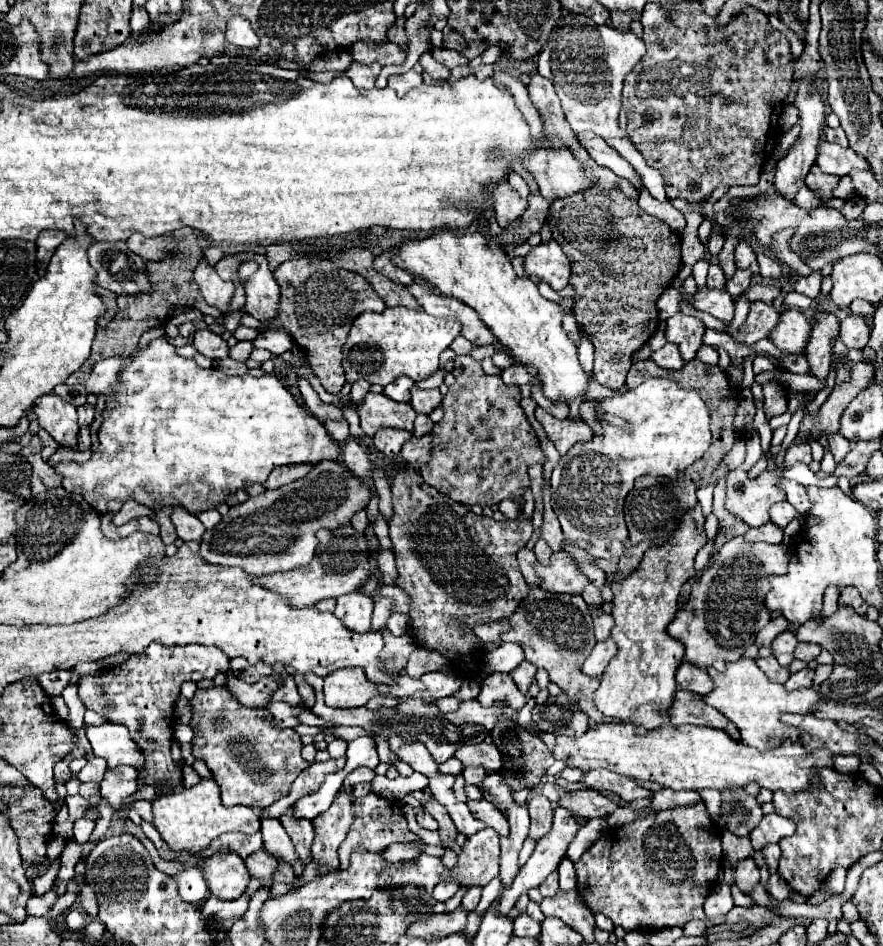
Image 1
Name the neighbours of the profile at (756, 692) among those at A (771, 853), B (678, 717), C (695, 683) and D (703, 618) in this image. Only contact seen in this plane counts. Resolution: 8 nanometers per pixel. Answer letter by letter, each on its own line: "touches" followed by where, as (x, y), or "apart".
A: apart
B: touches (724, 715)
C: touches (712, 681)
D: touches (734, 660)

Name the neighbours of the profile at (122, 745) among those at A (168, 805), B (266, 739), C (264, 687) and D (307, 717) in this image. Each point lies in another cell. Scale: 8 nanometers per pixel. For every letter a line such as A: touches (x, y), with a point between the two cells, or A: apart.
A: apart
B: apart
C: apart
D: apart

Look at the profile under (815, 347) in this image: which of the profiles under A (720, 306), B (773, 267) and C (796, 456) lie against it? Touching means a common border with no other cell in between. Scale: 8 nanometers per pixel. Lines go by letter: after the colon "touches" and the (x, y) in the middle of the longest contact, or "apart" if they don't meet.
A: apart
B: apart
C: apart

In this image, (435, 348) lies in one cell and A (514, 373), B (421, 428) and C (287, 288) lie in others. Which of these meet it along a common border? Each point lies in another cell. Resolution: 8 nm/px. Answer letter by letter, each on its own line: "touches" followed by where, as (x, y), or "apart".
A: apart
B: apart
C: touches (348, 334)

